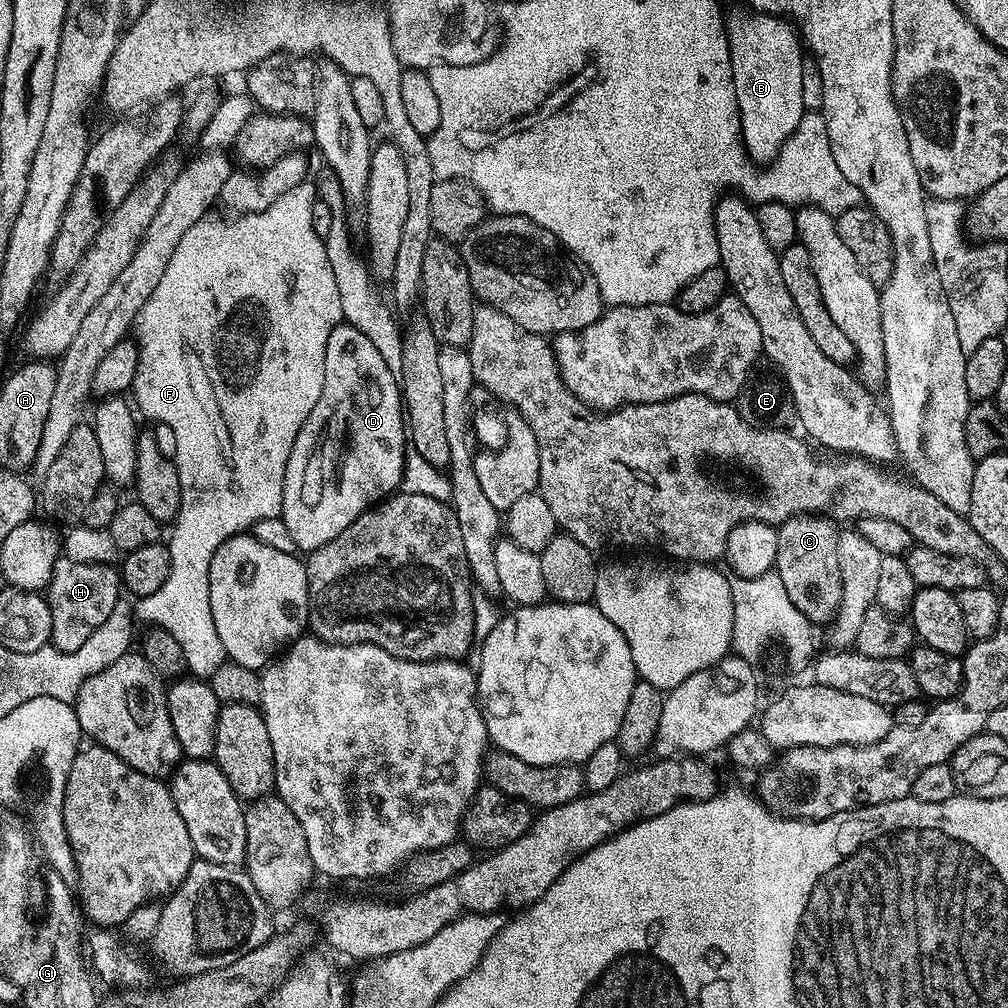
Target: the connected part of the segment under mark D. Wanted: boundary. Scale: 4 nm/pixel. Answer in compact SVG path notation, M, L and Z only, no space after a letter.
M345 322L337 323L335 330L330 334L330 342L326 342L326 366L324 367L324 381L322 382L322 394L318 394L318 402L314 402L314 410L310 410L310 418L298 430L298 438L294 438L294 446L290 450L290 458L286 462L286 478L282 486L282 510L279 517L284 521L286 530L290 530L290 538L294 538L297 549L301 553L311 554L330 538L338 538L350 522L354 522L363 512L393 495L401 487L404 479L404 461L406 459L406 417L404 415L404 402L400 395L398 381L390 374L389 367L377 351L377 347L370 342L370 338L362 334L354 325Z

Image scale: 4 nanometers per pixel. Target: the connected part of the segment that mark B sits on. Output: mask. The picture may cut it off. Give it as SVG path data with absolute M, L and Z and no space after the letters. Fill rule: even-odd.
M743 11L729 15L726 20L734 90L740 111L740 135L744 137L744 151L749 160L768 166L804 117L802 70L806 52L797 29L787 19L784 21L783 15Z

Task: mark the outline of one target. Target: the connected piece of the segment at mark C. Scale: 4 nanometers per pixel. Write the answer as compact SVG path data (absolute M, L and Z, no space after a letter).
M824 514L792 516L778 528L778 554L775 571L786 586L790 600L813 626L827 625L836 616L842 602L842 578L838 566L838 542L841 529L837 521Z

